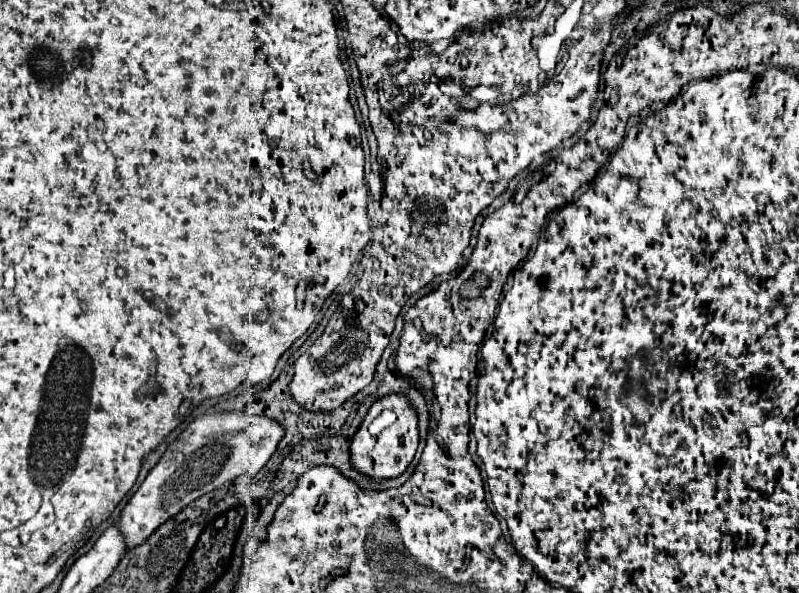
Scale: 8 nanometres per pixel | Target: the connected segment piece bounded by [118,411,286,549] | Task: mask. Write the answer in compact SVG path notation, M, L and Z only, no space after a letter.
M216 411L196 417L166 449L162 459L124 507L118 523L126 535L128 549L148 539L160 523L174 517L200 495L218 489L244 473L256 475L274 455L284 435L286 427L266 415Z

